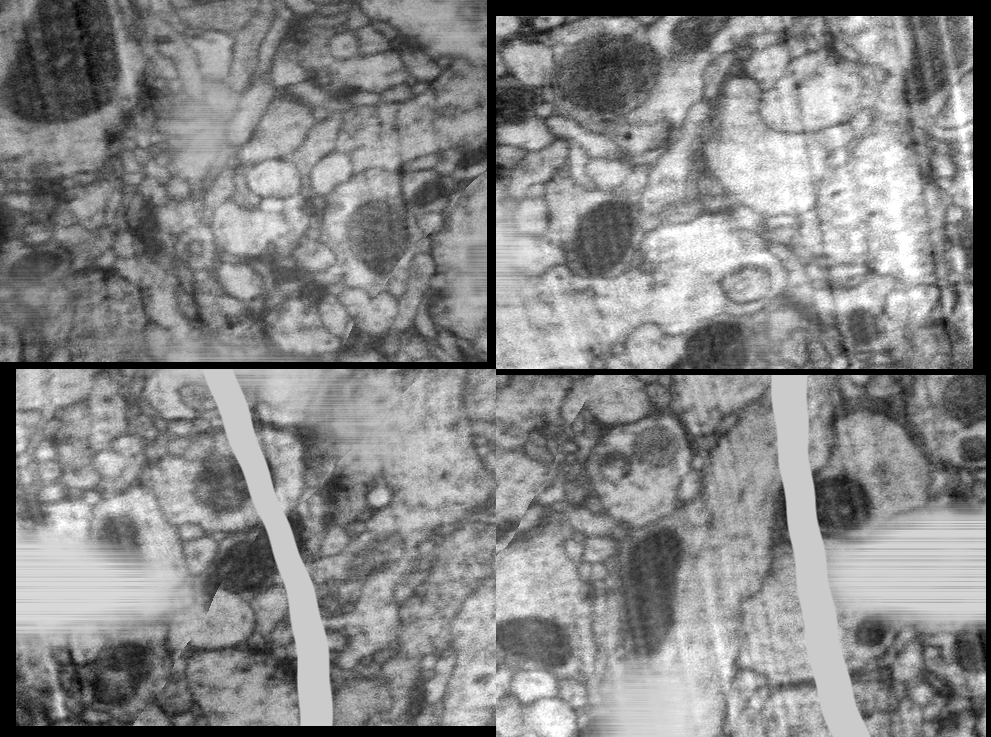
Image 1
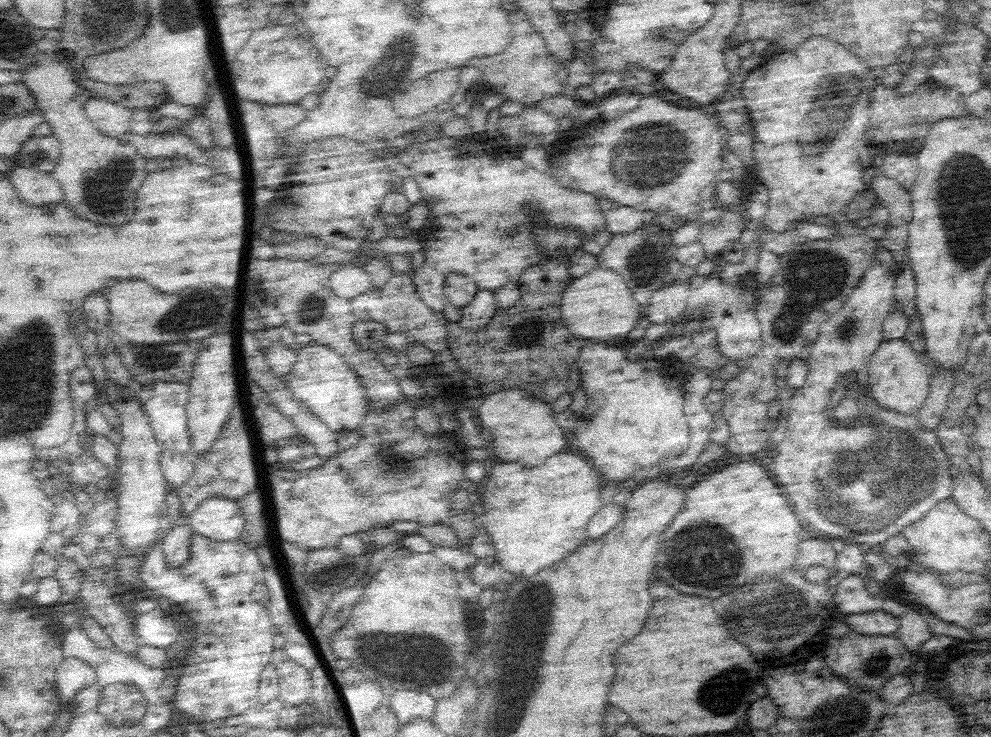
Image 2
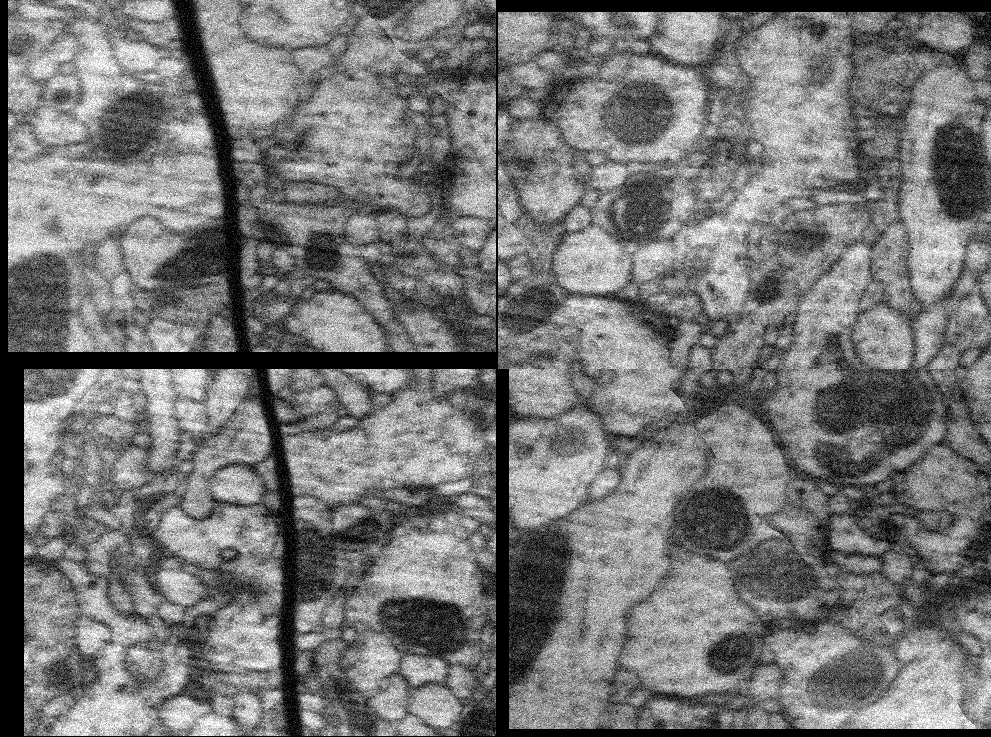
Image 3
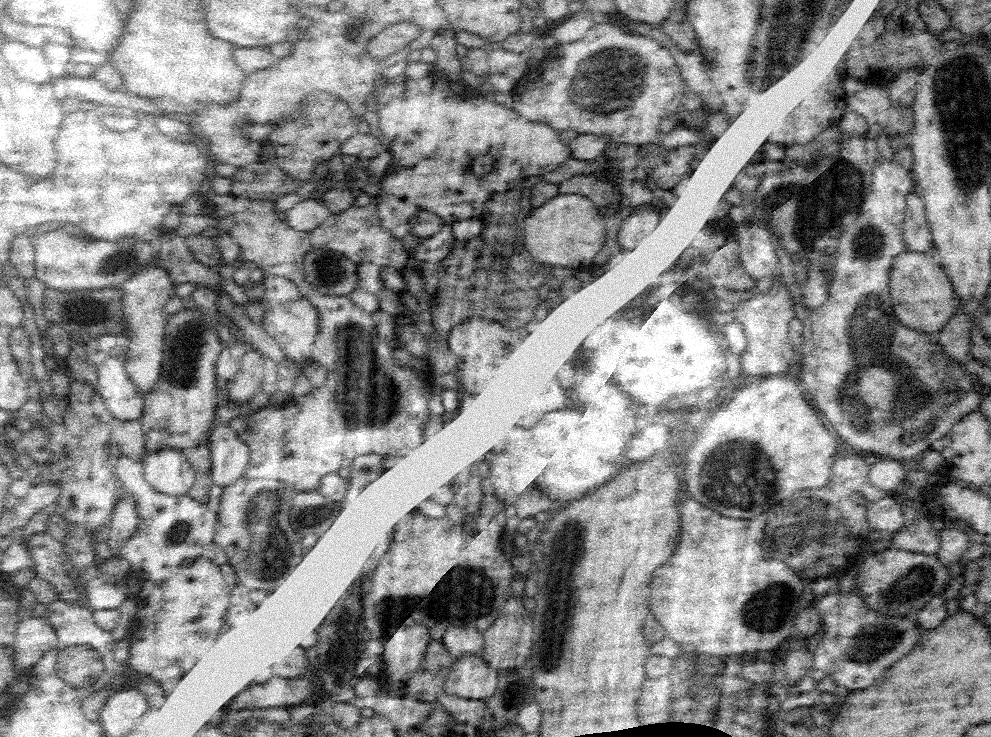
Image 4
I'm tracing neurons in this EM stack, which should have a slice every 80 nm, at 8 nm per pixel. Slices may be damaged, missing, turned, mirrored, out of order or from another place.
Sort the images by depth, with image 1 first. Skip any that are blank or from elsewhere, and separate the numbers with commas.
1, 3, 2, 4

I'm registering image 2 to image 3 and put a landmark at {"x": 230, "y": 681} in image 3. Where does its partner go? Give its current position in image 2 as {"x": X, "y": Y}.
{"x": 209, "y": 721}

